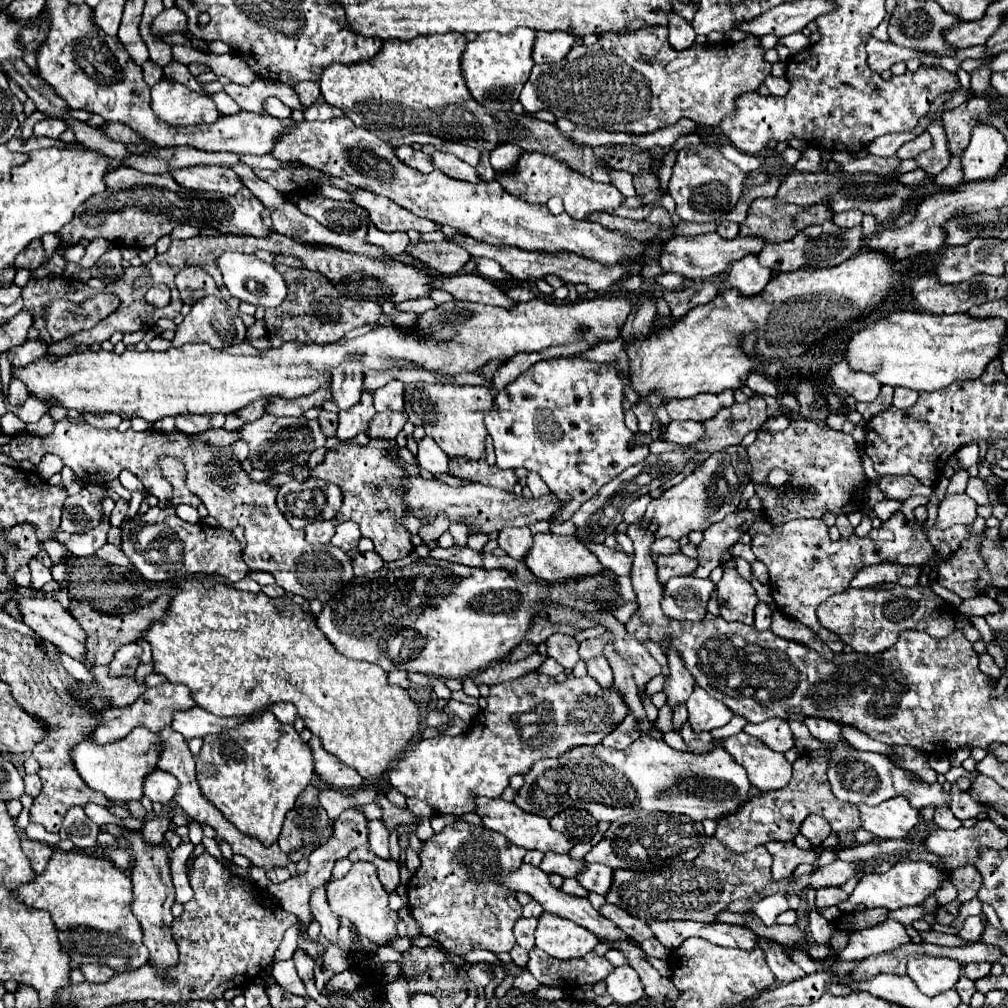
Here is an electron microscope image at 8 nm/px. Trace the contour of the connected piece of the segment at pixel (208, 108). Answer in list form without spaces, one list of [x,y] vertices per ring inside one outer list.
[[[167,77],[151,87],[151,109],[159,119],[177,127],[213,123],[219,119],[219,111],[209,97]]]

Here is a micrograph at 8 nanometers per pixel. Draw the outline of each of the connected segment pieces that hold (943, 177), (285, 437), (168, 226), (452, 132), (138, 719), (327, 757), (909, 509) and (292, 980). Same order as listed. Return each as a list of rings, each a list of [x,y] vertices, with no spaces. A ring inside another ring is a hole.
[[[961,153],[957,157],[951,157],[951,163],[933,179],[939,187],[955,187],[961,183]]]
[[[263,415],[259,421],[247,423],[241,427],[243,439],[249,443],[251,455],[249,459],[253,461],[255,469],[275,469],[277,473],[291,473],[295,465],[305,465],[309,455],[325,447],[327,437],[323,435],[319,421],[309,421],[305,417],[275,417],[275,415]]]
[[[131,167],[109,171],[103,183],[105,183],[105,191],[89,197],[89,201],[85,201],[73,215],[73,223],[65,225],[57,233],[61,237],[61,247],[65,247],[65,243],[77,245],[81,239],[91,241],[103,237],[115,245],[143,249],[155,245],[157,239],[161,239],[163,235],[171,235],[171,231],[177,225],[213,227],[219,229],[221,233],[253,235],[253,237],[265,237],[269,233],[269,229],[265,229],[263,221],[259,219],[264,205],[247,187],[239,189],[235,195],[191,191],[177,185],[169,173],[147,175],[147,173],[137,173]]]
[[[461,33],[445,35],[421,35],[413,41],[385,41],[381,51],[369,61],[357,61],[353,65],[331,63],[323,69],[319,85],[325,101],[339,107],[347,119],[365,129],[375,129],[383,141],[403,137],[409,133],[433,133],[451,141],[481,149],[493,149],[499,143],[517,143],[523,151],[539,151],[551,157],[559,157],[581,175],[611,183],[609,173],[599,165],[593,147],[581,147],[561,137],[559,129],[551,123],[539,121],[533,115],[515,115],[501,111],[495,117],[487,115],[483,105],[473,101],[469,89],[461,77],[461,53],[467,39]],[[461,107],[467,109],[475,121],[461,121]]]
[[[163,683],[159,687],[153,687],[153,689],[147,689],[133,705],[129,707],[113,707],[113,709],[105,709],[101,711],[101,725],[95,729],[93,733],[93,739],[97,743],[113,743],[121,737],[127,737],[127,733],[131,733],[135,727],[143,725],[147,727],[149,731],[153,733],[161,733],[165,727],[171,725],[173,721],[173,713],[175,711],[187,711],[187,709],[193,709],[195,707],[195,701],[193,701],[193,695],[189,691],[187,685],[175,685],[175,683]]]
[[[313,735],[309,745],[311,745],[313,757],[315,757],[315,773],[327,787],[343,791],[343,789],[353,789],[353,787],[365,785],[365,779],[353,767],[345,765],[335,755],[331,755],[323,749],[319,737]]]
[[[913,496],[902,502],[901,512],[904,514],[907,521],[909,521],[909,524],[913,525],[913,527],[918,525],[913,510],[918,506],[927,505],[928,501],[928,498],[925,496]]]
[[[291,959],[273,963],[271,969],[269,969],[269,975],[271,975],[271,977],[275,979],[275,983],[281,985],[287,993],[307,997],[305,985],[301,983],[301,979],[299,979],[299,975],[297,975],[297,971],[295,971],[295,963],[293,963]]]

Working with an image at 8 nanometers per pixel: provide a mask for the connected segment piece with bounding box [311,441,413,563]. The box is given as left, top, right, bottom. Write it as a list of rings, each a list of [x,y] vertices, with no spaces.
[[[369,441],[367,447],[341,445],[337,451],[329,451],[325,461],[311,469],[311,477],[333,481],[343,491],[343,507],[337,513],[335,521],[355,521],[361,527],[361,535],[369,537],[375,543],[375,553],[381,555],[387,563],[403,559],[413,549],[409,541],[409,533],[401,525],[401,517],[405,509],[401,509],[401,501],[397,499],[397,485],[401,485],[401,477],[405,471],[393,461],[385,459],[385,451],[397,453],[395,441]]]

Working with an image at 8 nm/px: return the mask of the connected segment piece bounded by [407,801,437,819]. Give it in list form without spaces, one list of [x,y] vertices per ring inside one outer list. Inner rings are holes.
[[[407,801],[407,807],[413,809],[421,819],[431,819],[431,817],[437,815],[437,813],[435,813],[433,809],[429,809],[423,801]]]

